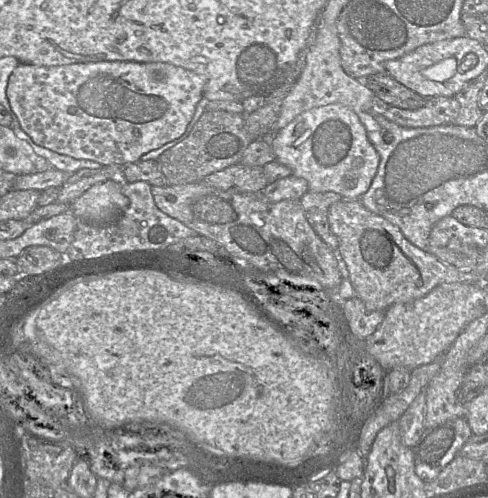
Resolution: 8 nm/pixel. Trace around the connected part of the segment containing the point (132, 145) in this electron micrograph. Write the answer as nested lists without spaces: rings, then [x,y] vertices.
[[[103,61],[60,66],[19,63],[9,76],[6,95],[21,128],[36,144],[104,166],[125,166],[181,137],[203,97],[204,89],[205,81],[200,75],[165,62]]]

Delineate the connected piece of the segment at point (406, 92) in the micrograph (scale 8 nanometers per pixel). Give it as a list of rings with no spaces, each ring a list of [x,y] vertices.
[[[380,72],[362,78],[363,83],[381,101],[401,109],[415,110],[424,106],[426,98],[392,78],[387,72]]]

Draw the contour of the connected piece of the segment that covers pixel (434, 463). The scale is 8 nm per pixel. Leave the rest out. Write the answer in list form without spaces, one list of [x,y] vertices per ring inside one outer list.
[[[465,417],[450,418],[439,425],[427,427],[412,448],[418,477],[424,482],[435,479],[471,436]]]

